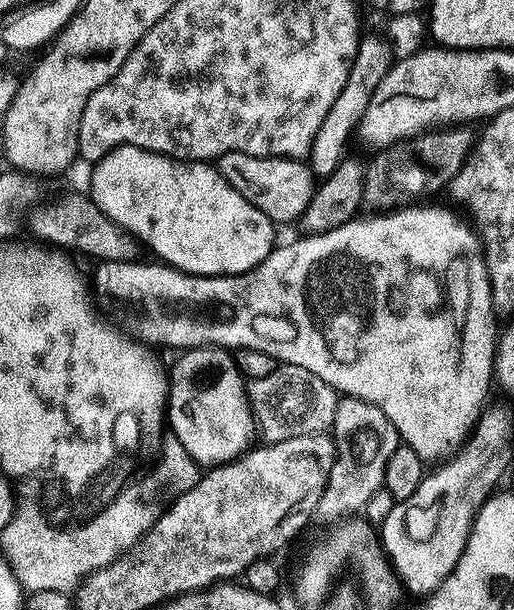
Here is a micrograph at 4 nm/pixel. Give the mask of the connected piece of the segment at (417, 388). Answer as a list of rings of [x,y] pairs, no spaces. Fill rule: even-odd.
[[[416,203],[416,204],[413,204],[413,205],[412,205],[412,206],[411,206],[411,207],[401,207],[401,208],[399,208],[399,209],[397,209],[397,210],[395,210],[395,211],[380,211],[380,212],[377,212],[377,213],[376,213],[376,214],[375,214],[375,215],[368,215],[368,216],[372,216],[372,217],[364,217],[364,216],[365,216],[365,215],[357,215],[357,216],[355,216],[355,217],[353,217],[353,218],[352,218],[352,220],[351,220],[351,221],[347,221],[347,222],[346,222],[346,223],[342,223],[342,227],[334,227],[334,231],[326,231],[326,232],[325,232],[325,233],[313,233],[313,234],[311,234],[311,235],[304,235],[304,236],[301,236],[301,238],[302,238],[302,239],[301,239],[301,241],[292,241],[292,242],[290,242],[290,243],[289,243],[289,245],[284,245],[284,246],[282,246],[282,247],[281,247],[281,249],[280,249],[280,246],[279,246],[279,247],[276,247],[276,248],[273,248],[273,250],[272,250],[272,254],[271,254],[271,255],[269,255],[269,256],[268,256],[268,257],[267,257],[267,258],[266,258],[266,260],[264,260],[264,261],[263,261],[263,263],[261,263],[261,264],[260,264],[260,265],[258,265],[258,266],[256,266],[256,268],[255,268],[255,269],[253,269],[253,270],[252,270],[252,272],[251,272],[251,273],[242,273],[242,274],[239,274],[239,275],[229,275],[229,276],[226,276],[226,277],[196,277],[196,276],[195,276],[195,275],[194,275],[194,274],[192,274],[192,273],[183,273],[183,271],[181,271],[181,269],[174,269],[174,268],[172,268],[172,266],[170,266],[170,265],[165,265],[165,264],[163,264],[163,263],[155,263],[155,264],[156,264],[156,265],[143,265],[143,263],[142,263],[142,262],[140,262],[140,261],[139,261],[139,259],[136,259],[136,260],[131,260],[131,261],[101,261],[101,262],[99,262],[99,264],[97,264],[97,265],[96,265],[96,266],[95,266],[95,267],[96,267],[96,268],[97,268],[97,269],[96,269],[96,293],[97,293],[97,295],[98,295],[98,296],[100,296],[100,297],[101,297],[101,299],[102,299],[102,300],[104,300],[104,301],[105,301],[105,303],[106,303],[106,304],[108,304],[108,305],[109,305],[109,307],[110,307],[110,308],[112,308],[112,313],[113,313],[113,315],[114,315],[114,316],[116,316],[116,317],[117,317],[117,319],[118,319],[118,320],[120,320],[120,325],[121,325],[121,326],[120,326],[120,325],[119,325],[119,328],[120,328],[120,329],[121,329],[121,330],[123,330],[123,332],[124,332],[124,333],[125,333],[125,334],[128,334],[128,333],[133,333],[133,335],[132,335],[132,334],[128,334],[128,335],[131,335],[131,336],[132,336],[132,337],[133,337],[133,338],[135,338],[135,340],[136,340],[136,341],[137,341],[137,342],[139,342],[139,344],[141,344],[141,345],[143,345],[143,346],[145,346],[145,347],[153,347],[153,346],[152,346],[152,345],[169,345],[169,347],[170,347],[170,348],[172,348],[172,349],[176,349],[176,350],[175,350],[175,351],[183,351],[183,350],[186,350],[186,349],[202,349],[202,348],[205,348],[205,347],[223,347],[223,348],[225,348],[225,349],[227,349],[227,350],[229,350],[229,351],[235,351],[235,350],[238,350],[238,349],[257,349],[257,350],[258,350],[258,351],[266,351],[266,355],[270,355],[270,356],[271,356],[271,357],[274,357],[274,358],[276,358],[276,360],[277,360],[277,362],[280,362],[280,363],[286,363],[286,364],[296,364],[296,365],[297,365],[297,366],[298,366],[298,367],[304,367],[304,368],[305,368],[305,369],[306,369],[306,370],[308,370],[308,371],[312,371],[312,372],[313,372],[313,373],[314,373],[314,374],[316,374],[316,375],[318,375],[318,378],[319,378],[319,379],[322,379],[322,380],[323,380],[323,382],[324,382],[324,383],[326,383],[326,384],[329,384],[329,385],[330,385],[330,387],[331,387],[331,388],[332,388],[332,389],[334,389],[334,390],[336,390],[336,392],[337,392],[337,394],[340,394],[340,395],[343,395],[343,396],[346,396],[346,397],[357,397],[357,398],[358,398],[358,399],[360,399],[360,400],[364,400],[364,401],[365,401],[365,402],[366,402],[366,403],[370,403],[370,404],[374,404],[374,405],[376,405],[376,406],[377,406],[377,407],[378,407],[378,408],[380,408],[380,410],[381,410],[381,411],[382,411],[382,415],[386,415],[386,419],[390,419],[390,423],[394,423],[394,427],[395,427],[395,428],[396,428],[396,430],[397,430],[397,431],[398,431],[398,435],[399,435],[399,436],[400,436],[400,439],[401,439],[401,442],[403,442],[403,444],[405,444],[405,445],[408,445],[408,446],[409,446],[409,447],[410,447],[410,448],[412,448],[412,450],[413,450],[413,451],[415,451],[415,452],[416,452],[416,454],[417,454],[417,455],[419,455],[419,456],[420,456],[420,458],[421,458],[421,459],[423,459],[423,461],[425,461],[425,463],[440,463],[440,462],[443,462],[443,461],[444,461],[444,460],[445,460],[445,459],[447,459],[447,458],[449,458],[449,457],[451,457],[451,456],[453,456],[453,454],[455,454],[455,453],[456,453],[456,452],[457,452],[457,450],[459,450],[459,448],[460,448],[460,446],[461,446],[461,445],[463,445],[463,444],[464,444],[464,442],[465,442],[465,441],[467,441],[467,440],[468,440],[468,438],[469,438],[469,436],[470,436],[470,434],[471,434],[471,432],[472,432],[472,430],[473,430],[473,429],[475,429],[475,427],[476,427],[476,422],[477,422],[477,421],[479,421],[479,419],[480,419],[480,414],[481,414],[481,413],[483,413],[483,412],[484,412],[484,410],[485,410],[485,408],[486,408],[486,402],[484,402],[484,400],[486,400],[486,399],[487,399],[487,397],[488,397],[488,388],[490,388],[490,387],[491,387],[491,385],[494,385],[494,366],[495,366],[495,364],[496,364],[496,342],[497,342],[497,340],[498,340],[498,325],[497,325],[497,329],[496,329],[496,316],[498,316],[498,310],[497,310],[497,308],[496,308],[496,306],[495,306],[495,305],[493,305],[493,303],[492,303],[492,284],[491,284],[491,283],[490,283],[490,279],[489,279],[489,278],[488,278],[488,258],[487,258],[487,256],[486,256],[486,252],[485,252],[485,250],[484,250],[484,242],[483,242],[483,240],[482,240],[482,237],[481,237],[481,235],[480,235],[480,233],[479,233],[479,232],[477,232],[477,230],[476,230],[476,229],[475,229],[475,228],[473,228],[473,226],[472,226],[472,229],[471,229],[471,227],[470,227],[470,226],[468,226],[468,225],[467,225],[467,223],[466,223],[466,222],[464,222],[464,221],[463,221],[463,219],[462,219],[462,218],[460,218],[460,217],[459,217],[459,215],[458,215],[458,214],[456,214],[456,213],[455,213],[455,211],[454,211],[454,210],[452,210],[452,209],[443,209],[443,207],[442,207],[442,206],[440,206],[440,205],[424,205],[424,204],[428,204],[428,203]]]

